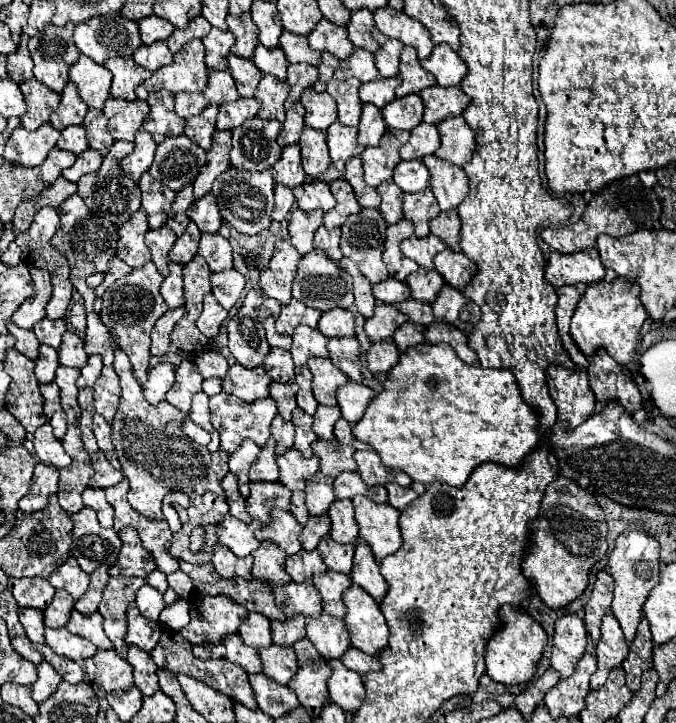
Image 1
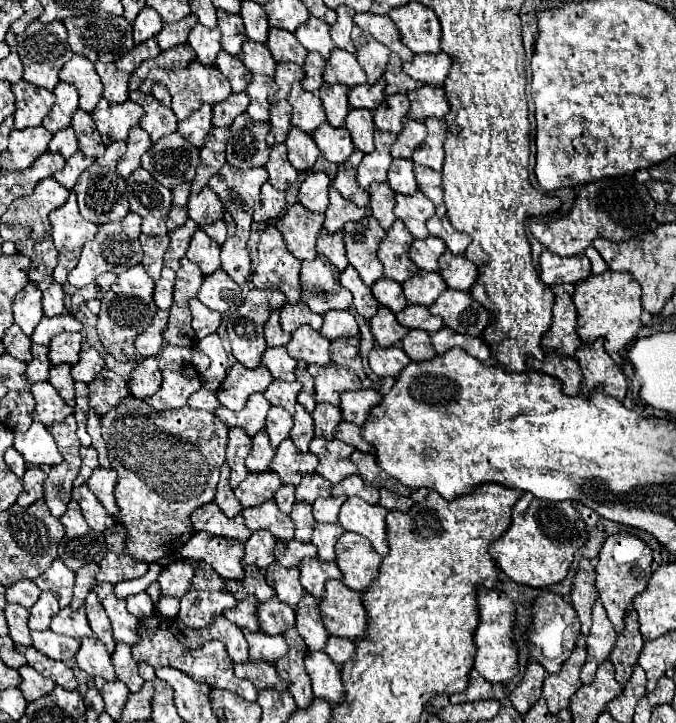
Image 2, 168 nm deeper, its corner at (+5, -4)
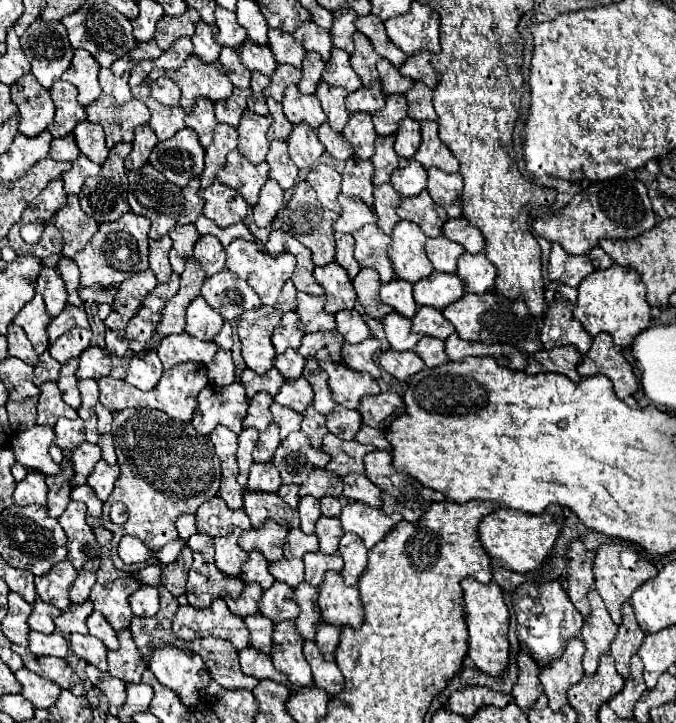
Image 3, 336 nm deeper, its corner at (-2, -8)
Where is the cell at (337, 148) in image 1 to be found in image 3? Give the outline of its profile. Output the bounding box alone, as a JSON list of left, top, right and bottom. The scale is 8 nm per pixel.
[316,122,354,160]

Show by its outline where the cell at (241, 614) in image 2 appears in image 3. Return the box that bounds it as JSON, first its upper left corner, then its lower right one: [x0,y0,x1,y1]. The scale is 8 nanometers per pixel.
[224,584,262,618]

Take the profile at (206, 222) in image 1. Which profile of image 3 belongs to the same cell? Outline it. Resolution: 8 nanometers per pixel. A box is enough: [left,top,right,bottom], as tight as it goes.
[200,180,250,228]

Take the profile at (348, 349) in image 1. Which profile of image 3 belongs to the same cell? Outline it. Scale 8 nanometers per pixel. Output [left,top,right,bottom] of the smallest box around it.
[342,338,380,378]

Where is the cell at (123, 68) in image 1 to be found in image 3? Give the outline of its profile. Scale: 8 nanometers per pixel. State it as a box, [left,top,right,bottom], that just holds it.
[100,68,132,104]

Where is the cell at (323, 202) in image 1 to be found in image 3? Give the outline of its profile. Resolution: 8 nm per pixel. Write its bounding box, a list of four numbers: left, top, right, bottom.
[306,164,340,214]

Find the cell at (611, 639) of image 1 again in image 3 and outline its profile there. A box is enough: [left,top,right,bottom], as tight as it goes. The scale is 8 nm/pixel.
[582,590,618,674]

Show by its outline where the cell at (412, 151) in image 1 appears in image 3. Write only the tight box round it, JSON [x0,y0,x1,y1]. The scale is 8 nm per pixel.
[394,118,420,158]

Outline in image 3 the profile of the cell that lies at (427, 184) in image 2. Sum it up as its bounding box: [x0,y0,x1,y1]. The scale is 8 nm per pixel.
[428,168,462,218]

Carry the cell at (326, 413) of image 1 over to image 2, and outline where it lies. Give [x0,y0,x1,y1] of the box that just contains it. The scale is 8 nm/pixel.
[313,404,343,440]

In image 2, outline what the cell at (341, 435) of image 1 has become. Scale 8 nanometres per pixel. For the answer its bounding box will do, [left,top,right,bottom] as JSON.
[335,420,373,452]

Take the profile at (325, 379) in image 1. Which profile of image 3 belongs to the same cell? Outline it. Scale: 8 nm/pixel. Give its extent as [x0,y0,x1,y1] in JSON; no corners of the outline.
[318,354,380,408]

